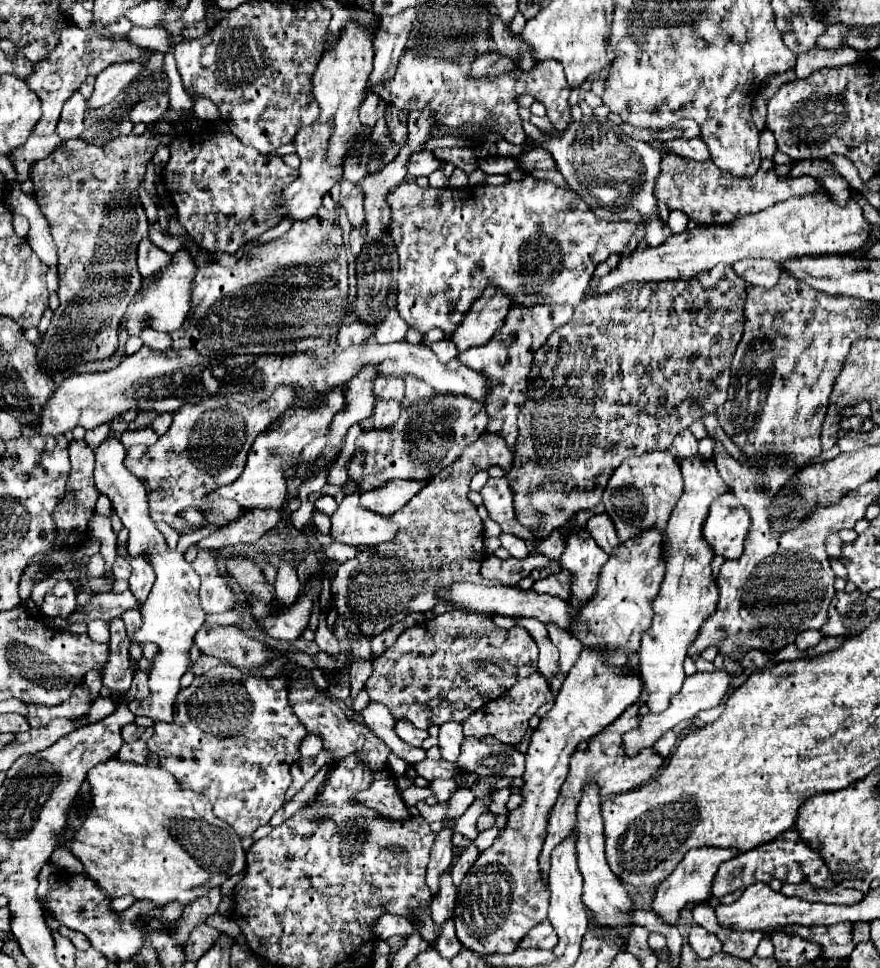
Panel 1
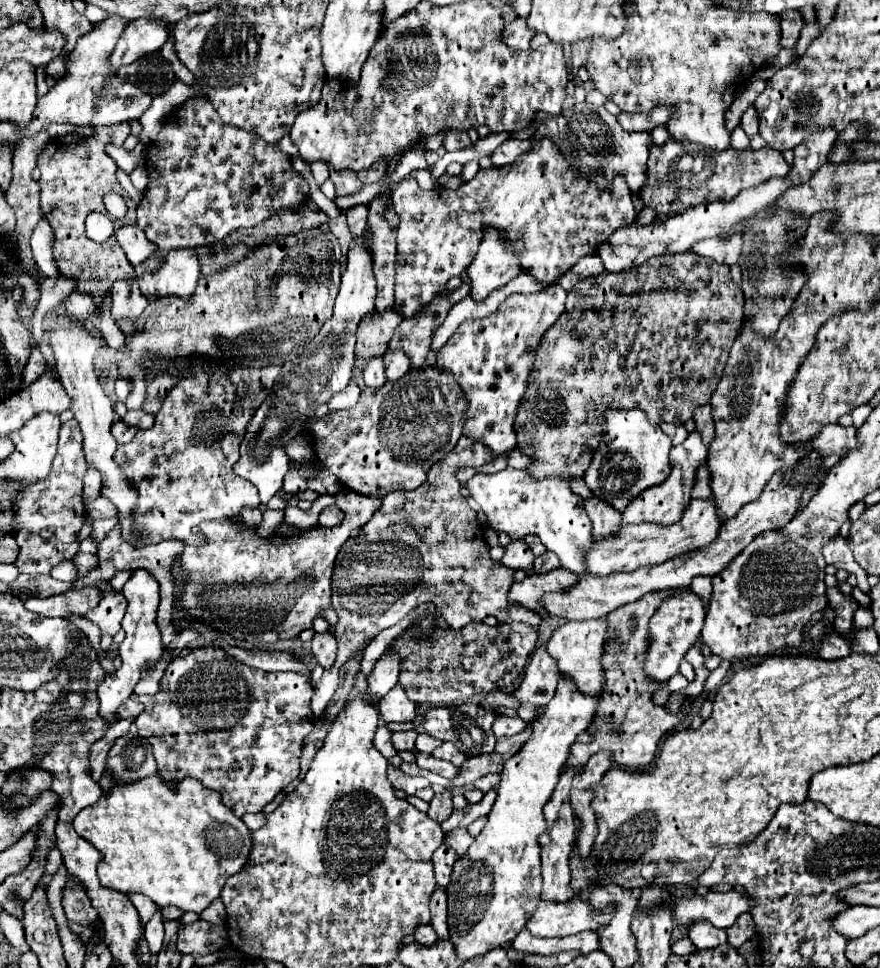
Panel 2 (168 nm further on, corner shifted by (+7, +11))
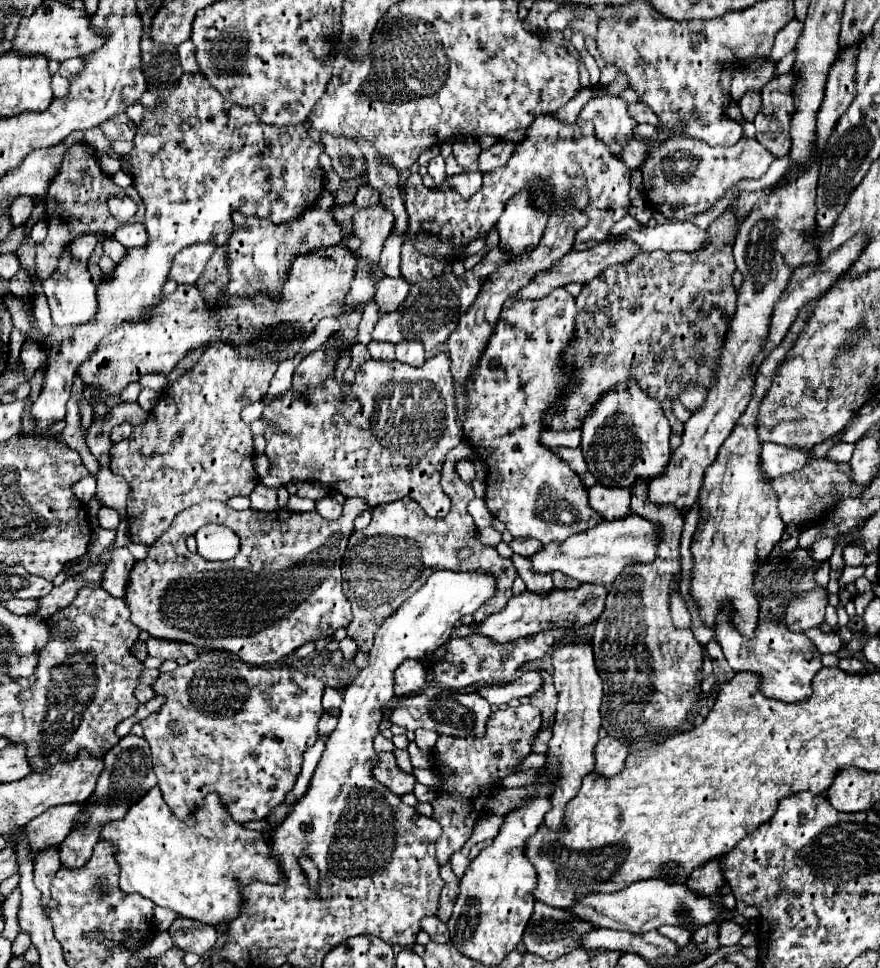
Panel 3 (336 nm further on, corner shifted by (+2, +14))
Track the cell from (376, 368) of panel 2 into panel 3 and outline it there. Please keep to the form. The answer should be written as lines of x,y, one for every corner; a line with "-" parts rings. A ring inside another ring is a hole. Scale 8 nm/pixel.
372,340
368,344
368,350
374,360
386,360
386,362
394,360
394,344
390,344
390,342
374,342

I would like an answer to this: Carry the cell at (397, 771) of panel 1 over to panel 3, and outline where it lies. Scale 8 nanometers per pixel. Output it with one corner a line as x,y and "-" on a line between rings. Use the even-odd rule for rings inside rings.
404,660
404,664
396,668
394,676
396,696
408,696
412,692
420,692
426,686
428,686
428,668
420,660

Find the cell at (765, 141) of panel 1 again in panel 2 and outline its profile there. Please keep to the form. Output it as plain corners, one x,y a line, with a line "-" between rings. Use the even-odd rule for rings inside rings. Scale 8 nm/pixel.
749,107
749,109
743,113
741,127
743,127
743,131
747,133
747,137
751,137
751,135
757,135
757,133
759,133
759,115
757,115
755,107

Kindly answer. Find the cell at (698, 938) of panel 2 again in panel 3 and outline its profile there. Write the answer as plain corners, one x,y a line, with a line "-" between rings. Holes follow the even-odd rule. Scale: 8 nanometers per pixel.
726,920
720,924
720,944
722,946
736,946
740,942
740,938
744,936
744,928
740,924
736,924
734,920

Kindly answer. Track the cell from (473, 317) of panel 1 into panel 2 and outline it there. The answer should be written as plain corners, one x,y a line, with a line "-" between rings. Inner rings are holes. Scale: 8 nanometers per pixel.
487,227
487,235
483,237
467,273
471,279
471,297
483,301
493,289
505,287
521,271
515,251
503,243
493,227

